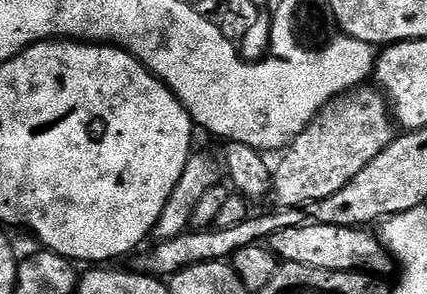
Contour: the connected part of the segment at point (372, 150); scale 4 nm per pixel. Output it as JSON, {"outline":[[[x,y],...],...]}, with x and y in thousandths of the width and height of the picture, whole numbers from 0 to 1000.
{"outline":[[[871,286],[827,293],[787,333],[775,333],[745,384],[731,398],[731,415],[698,466],[653,527],[656,554],[644,554],[637,595],[637,660],[644,697],[656,707],[705,701],[735,680],[763,680],[763,667],[782,667],[782,653],[810,639],[885,517],[902,510],[923,466],[923,391],[904,367],[904,337],[888,303]]]}

